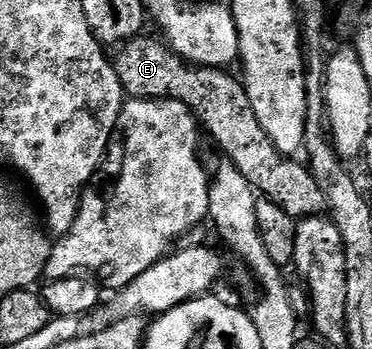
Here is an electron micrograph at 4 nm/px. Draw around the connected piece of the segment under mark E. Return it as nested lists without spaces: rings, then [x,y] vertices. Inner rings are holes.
[[[147,33],[140,34],[134,39],[128,39],[118,48],[118,51],[119,56],[114,56],[113,62],[124,92],[133,99],[181,100],[199,120],[202,130],[206,134],[208,131],[215,138],[220,149],[227,154],[224,155],[226,162],[232,163],[241,173],[241,177],[245,177],[245,181],[249,181],[262,198],[281,205],[281,209],[285,209],[285,213],[289,213],[297,221],[312,215],[323,215],[328,210],[327,197],[321,185],[317,185],[317,181],[311,176],[310,167],[300,160],[299,164],[298,158],[282,155],[277,145],[273,145],[269,133],[261,129],[257,121],[257,113],[253,113],[253,105],[249,101],[242,82],[236,76],[234,79],[230,70],[192,65],[171,50],[162,38],[150,39]]]

